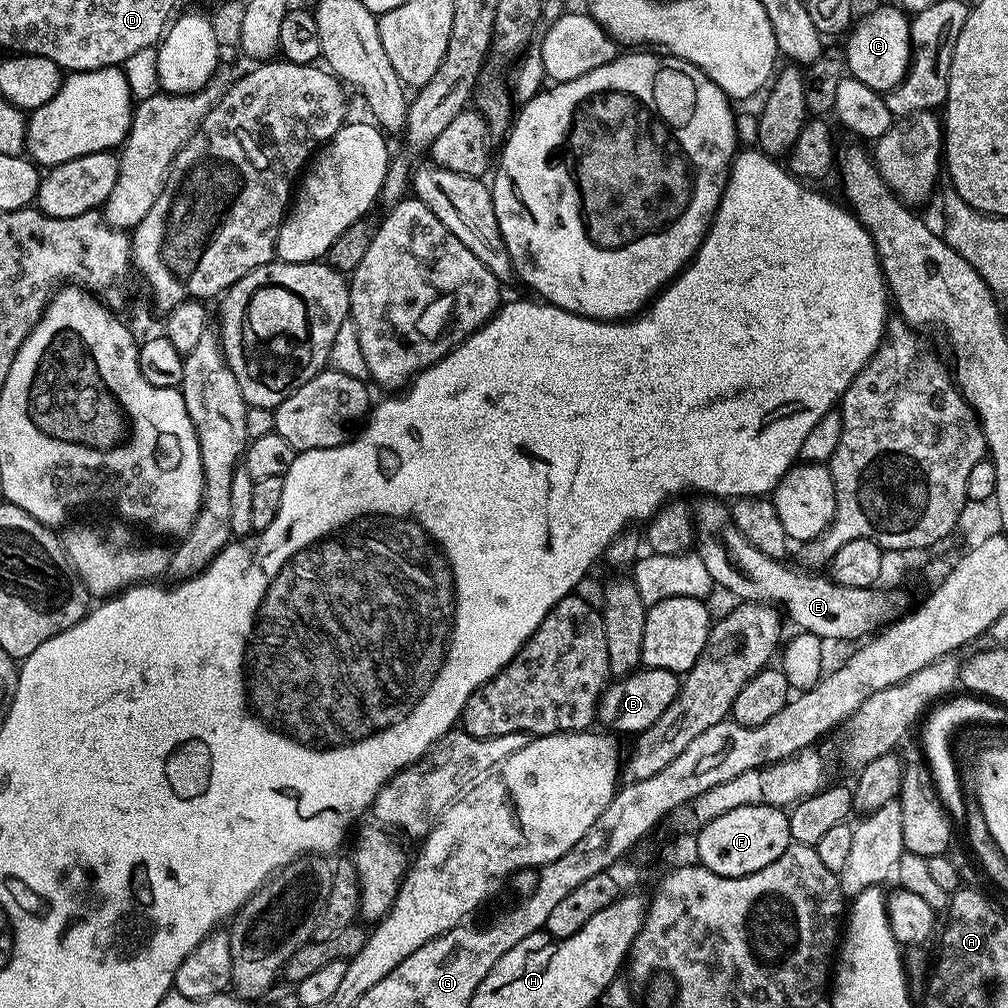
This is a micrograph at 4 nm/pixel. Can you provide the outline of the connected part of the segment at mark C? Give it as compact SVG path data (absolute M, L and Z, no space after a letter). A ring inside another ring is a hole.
M899 7L876 8L869 16L864 16L861 20L859 17L846 39L846 68L858 82L878 93L886 94L908 75L908 65L912 62L912 25L909 17Z

